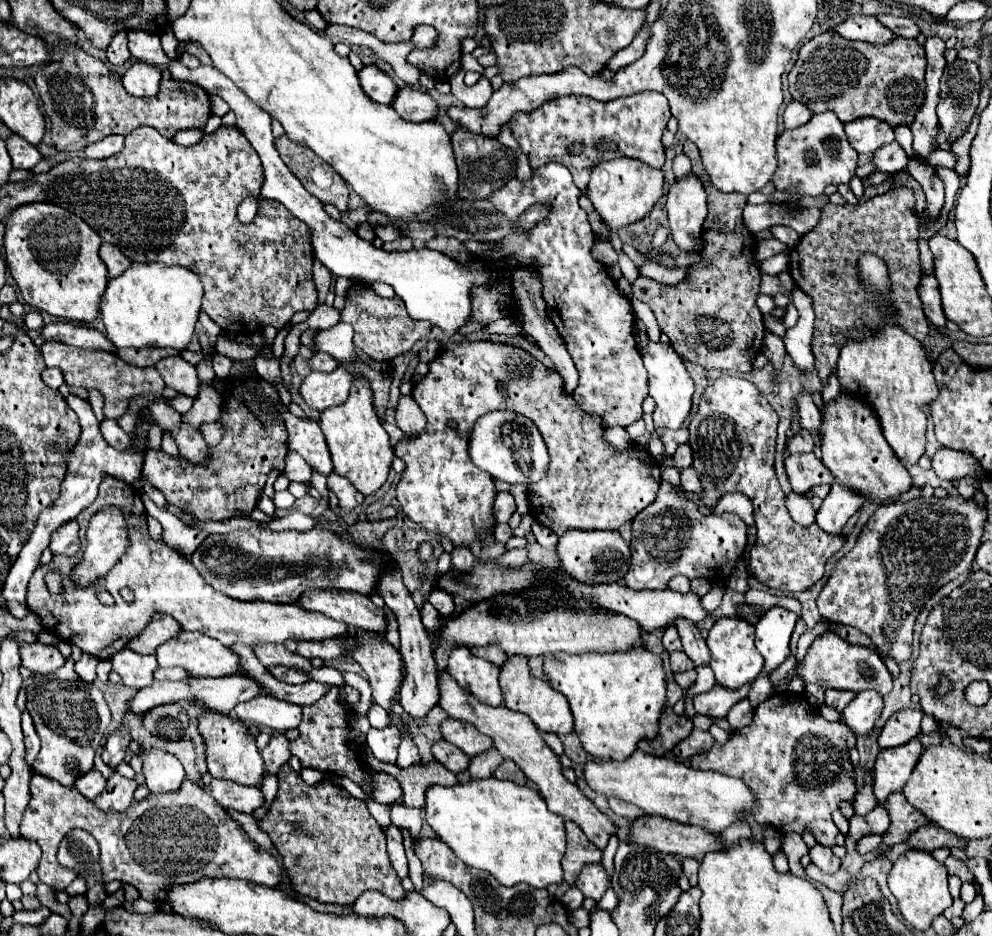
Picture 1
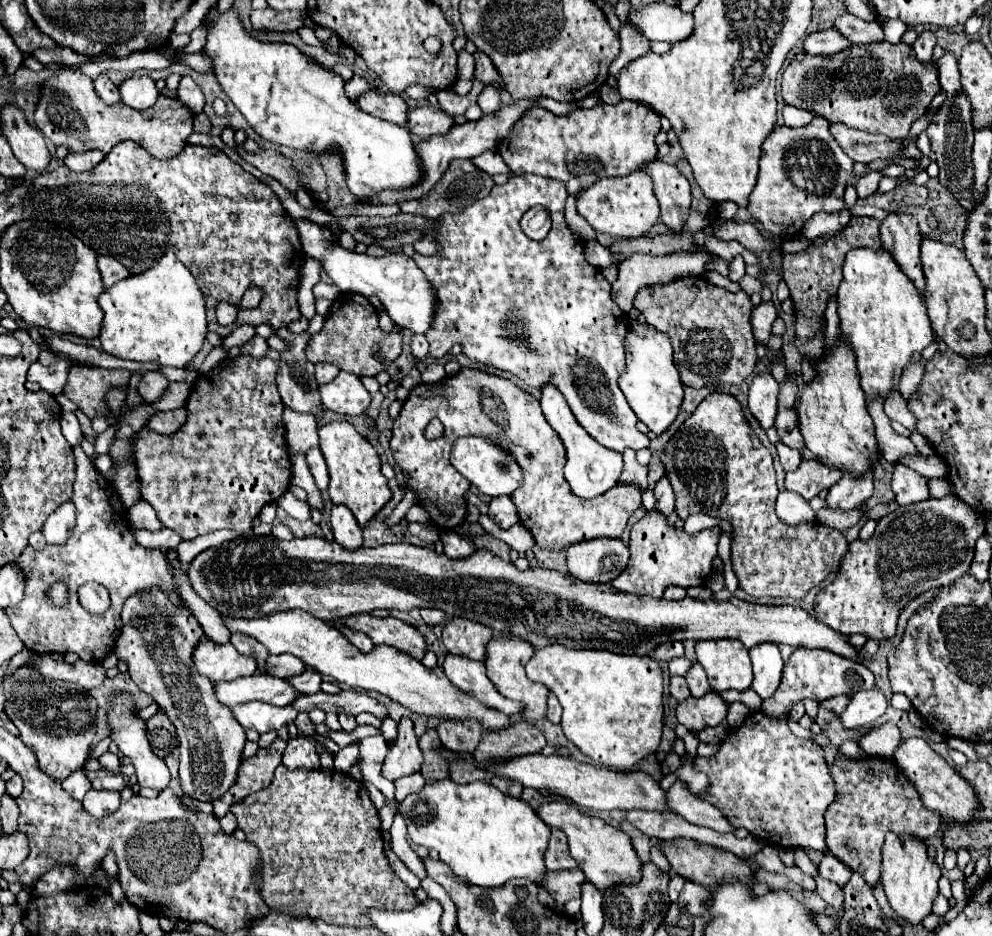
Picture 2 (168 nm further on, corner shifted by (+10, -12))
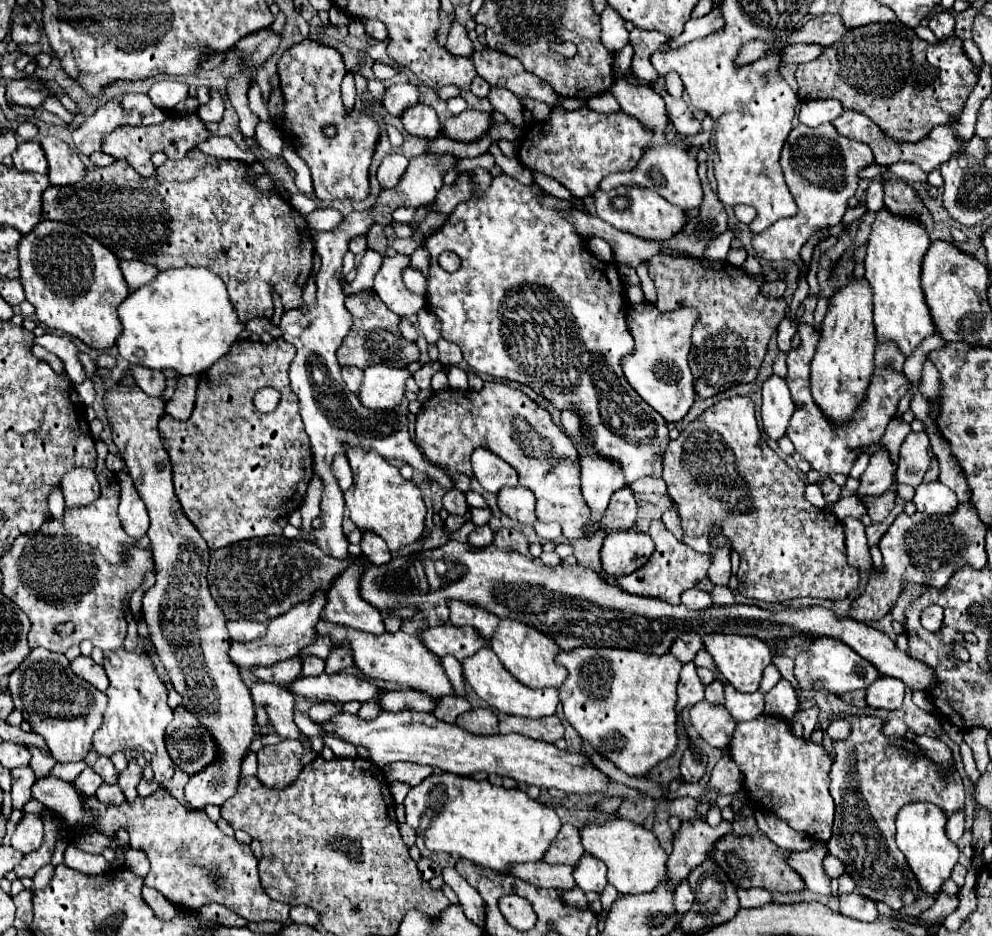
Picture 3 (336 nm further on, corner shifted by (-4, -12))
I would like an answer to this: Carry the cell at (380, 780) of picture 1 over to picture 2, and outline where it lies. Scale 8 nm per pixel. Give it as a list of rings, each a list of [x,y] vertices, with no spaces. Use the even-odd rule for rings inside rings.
[[[402,718],[398,724],[398,740],[388,748],[382,774],[394,782],[402,776],[420,772],[422,762],[424,762],[424,756],[422,756],[422,750],[418,748],[418,738],[414,734],[412,720]]]

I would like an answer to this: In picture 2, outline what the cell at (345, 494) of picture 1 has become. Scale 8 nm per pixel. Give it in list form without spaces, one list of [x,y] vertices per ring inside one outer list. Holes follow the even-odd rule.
[[[334,506],[330,512],[334,540],[348,550],[362,548],[362,528],[346,506]]]

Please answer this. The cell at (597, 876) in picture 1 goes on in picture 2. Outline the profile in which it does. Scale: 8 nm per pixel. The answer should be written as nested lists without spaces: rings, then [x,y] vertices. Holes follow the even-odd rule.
[[[580,868],[564,870],[564,872],[546,872],[544,888],[552,894],[558,904],[564,904],[572,898],[580,898],[584,872]]]

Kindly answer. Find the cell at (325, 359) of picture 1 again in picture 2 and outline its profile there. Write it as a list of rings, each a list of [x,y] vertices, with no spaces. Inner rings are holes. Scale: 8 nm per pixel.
[[[326,362],[316,364],[316,380],[318,380],[318,384],[332,382],[338,376],[338,372],[340,372],[340,368],[336,368],[334,364],[326,364]]]

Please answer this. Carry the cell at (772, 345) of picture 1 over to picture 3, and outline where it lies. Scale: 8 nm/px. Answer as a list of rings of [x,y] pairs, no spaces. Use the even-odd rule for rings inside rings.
[[[772,374],[762,386],[762,422],[766,434],[774,440],[782,438],[792,414],[794,402],[786,380]]]

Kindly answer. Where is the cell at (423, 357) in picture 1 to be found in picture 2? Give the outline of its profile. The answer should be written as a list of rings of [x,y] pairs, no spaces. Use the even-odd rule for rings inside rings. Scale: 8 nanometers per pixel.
[[[420,334],[412,336],[412,354],[418,360],[428,358],[428,340],[426,340],[426,336],[420,336]]]

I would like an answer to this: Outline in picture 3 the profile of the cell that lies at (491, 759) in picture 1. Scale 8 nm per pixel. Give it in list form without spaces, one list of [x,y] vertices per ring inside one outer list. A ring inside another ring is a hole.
[[[506,716],[504,720],[500,720],[500,734],[510,734],[510,732],[516,732],[534,740],[542,740],[542,742],[556,742],[562,738],[564,728],[556,716],[546,716],[538,720]]]

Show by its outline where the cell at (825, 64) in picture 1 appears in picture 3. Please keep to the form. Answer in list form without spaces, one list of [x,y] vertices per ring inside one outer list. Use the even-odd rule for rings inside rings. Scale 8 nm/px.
[[[872,24],[870,28],[854,28],[854,32],[846,34],[840,42],[828,46],[820,58],[808,64],[798,64],[796,82],[798,96],[802,100],[838,100],[844,110],[866,114],[890,138],[918,142],[934,126],[944,126],[952,114],[960,114],[968,94],[976,84],[976,74],[974,66],[962,52],[962,40],[956,36],[932,46],[920,40],[912,28],[898,24]]]

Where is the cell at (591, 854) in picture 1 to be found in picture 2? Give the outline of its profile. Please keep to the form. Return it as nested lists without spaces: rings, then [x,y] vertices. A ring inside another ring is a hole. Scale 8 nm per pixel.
[[[558,828],[550,830],[550,840],[548,840],[548,848],[546,848],[546,854],[544,854],[544,864],[546,864],[548,870],[576,868],[576,860],[568,852],[566,836]]]

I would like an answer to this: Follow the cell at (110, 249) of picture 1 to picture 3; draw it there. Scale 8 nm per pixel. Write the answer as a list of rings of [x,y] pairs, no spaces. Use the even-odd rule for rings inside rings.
[[[120,260],[120,270],[122,270],[124,280],[130,290],[136,290],[136,288],[148,284],[158,274],[158,270],[154,266],[142,264],[140,260]]]

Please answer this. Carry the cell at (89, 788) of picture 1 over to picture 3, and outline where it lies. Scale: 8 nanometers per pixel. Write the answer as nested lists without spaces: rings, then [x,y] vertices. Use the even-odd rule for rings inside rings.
[[[86,768],[86,770],[74,780],[74,786],[76,786],[82,794],[86,794],[86,796],[94,796],[96,790],[100,788],[100,784],[102,784],[102,778],[100,778],[92,768]]]

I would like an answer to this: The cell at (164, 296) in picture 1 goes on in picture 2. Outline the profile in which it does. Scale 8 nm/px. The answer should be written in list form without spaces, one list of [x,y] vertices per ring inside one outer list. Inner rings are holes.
[[[172,254],[160,258],[148,272],[134,274],[104,290],[98,304],[104,312],[102,350],[116,358],[186,368],[206,340],[208,320],[202,292],[190,270]]]

